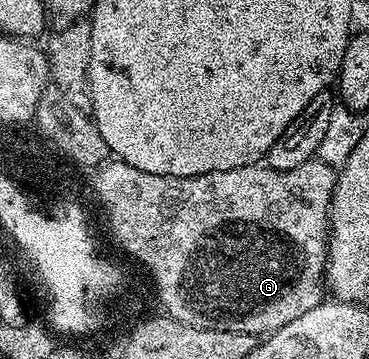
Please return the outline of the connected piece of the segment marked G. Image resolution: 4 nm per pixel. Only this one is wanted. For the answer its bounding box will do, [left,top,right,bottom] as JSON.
[92,159,336,337]

